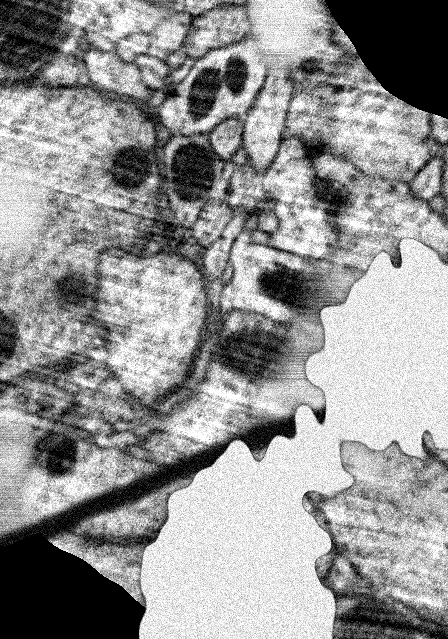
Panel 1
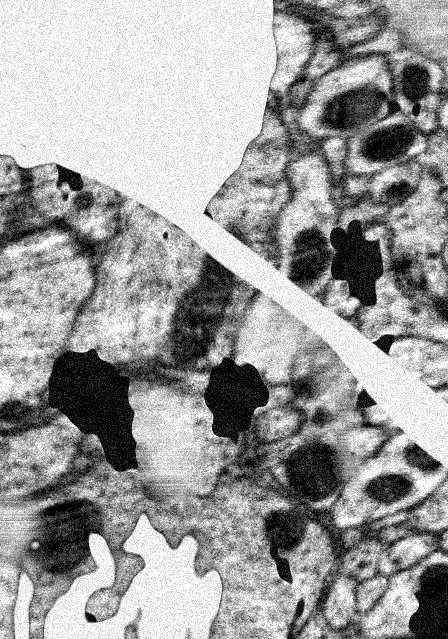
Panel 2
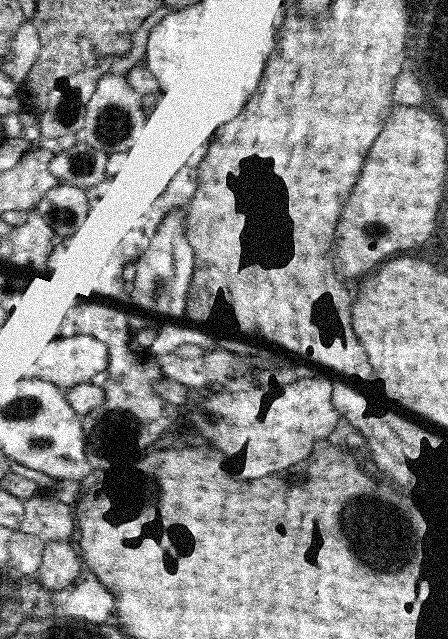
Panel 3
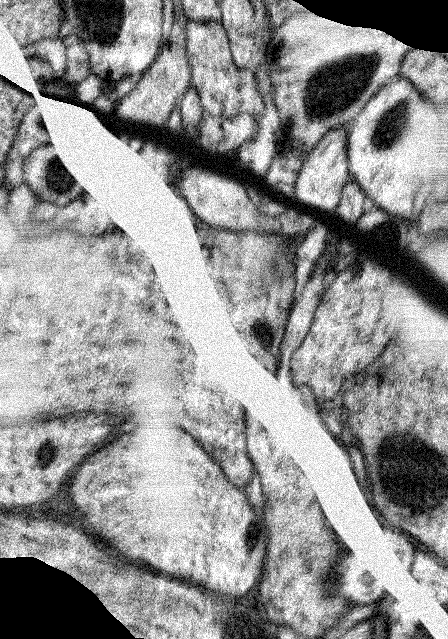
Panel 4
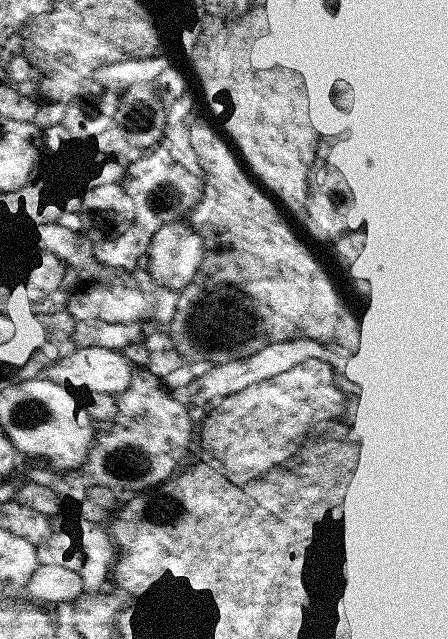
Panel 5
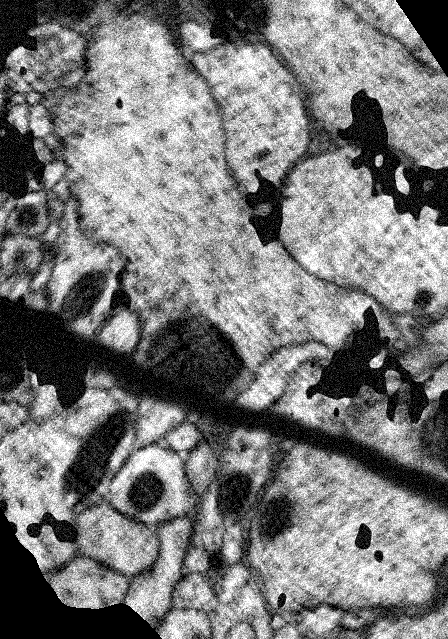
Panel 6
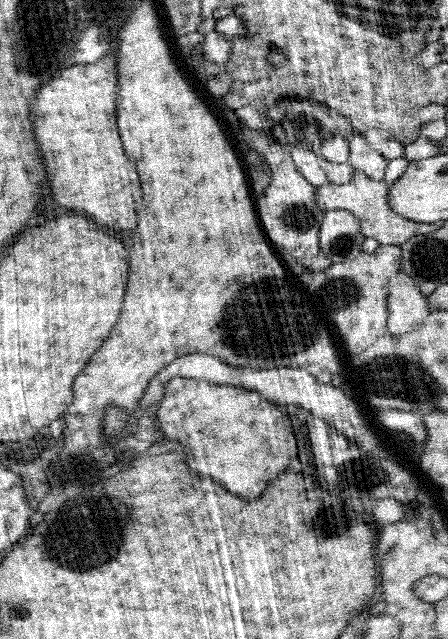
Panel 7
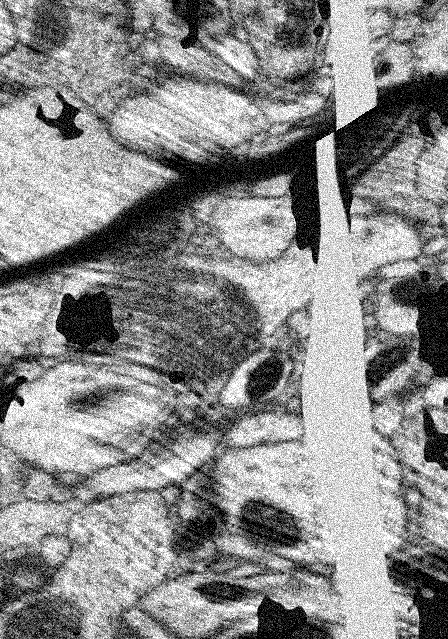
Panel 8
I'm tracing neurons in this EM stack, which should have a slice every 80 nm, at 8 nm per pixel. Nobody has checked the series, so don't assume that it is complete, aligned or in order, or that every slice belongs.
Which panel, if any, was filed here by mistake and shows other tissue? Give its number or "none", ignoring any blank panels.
8

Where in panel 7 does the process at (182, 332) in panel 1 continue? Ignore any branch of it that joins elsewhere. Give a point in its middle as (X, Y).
(231, 435)

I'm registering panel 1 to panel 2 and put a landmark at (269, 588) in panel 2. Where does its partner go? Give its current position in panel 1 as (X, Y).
(69, 139)

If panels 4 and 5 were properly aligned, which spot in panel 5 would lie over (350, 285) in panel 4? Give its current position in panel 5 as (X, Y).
(228, 413)

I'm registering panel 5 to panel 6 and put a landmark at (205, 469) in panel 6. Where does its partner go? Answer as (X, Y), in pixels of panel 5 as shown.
(107, 437)

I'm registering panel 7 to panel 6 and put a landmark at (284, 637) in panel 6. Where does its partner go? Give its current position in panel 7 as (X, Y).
(385, 615)

